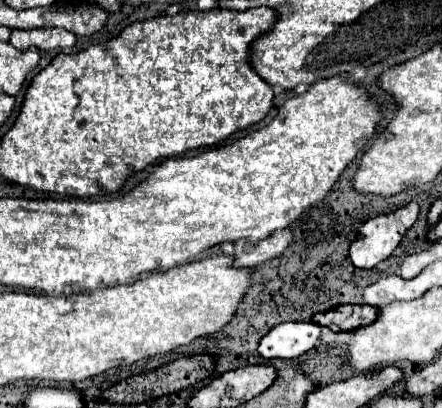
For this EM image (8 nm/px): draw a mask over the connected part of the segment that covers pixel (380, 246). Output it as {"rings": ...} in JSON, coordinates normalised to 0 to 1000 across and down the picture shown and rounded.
{"rings":[[[928,495],[882,525],[855,525],[810,559],[805,588],[792,598],[792,637],[805,657],[837,662],[873,637],[905,598],[910,578],[941,544],[946,500]]]}

